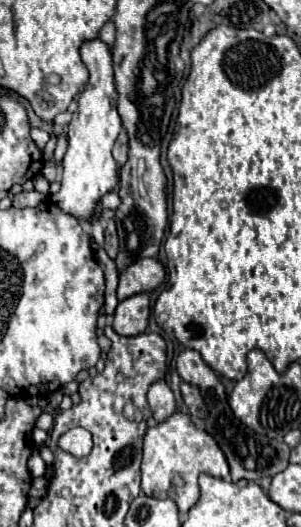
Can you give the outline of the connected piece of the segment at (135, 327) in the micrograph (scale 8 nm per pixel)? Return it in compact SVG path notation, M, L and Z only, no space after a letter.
M147 293L131 295L123 301L119 301L115 315L113 315L113 329L125 337L139 335L147 327L149 313L151 313L151 309L149 309Z

